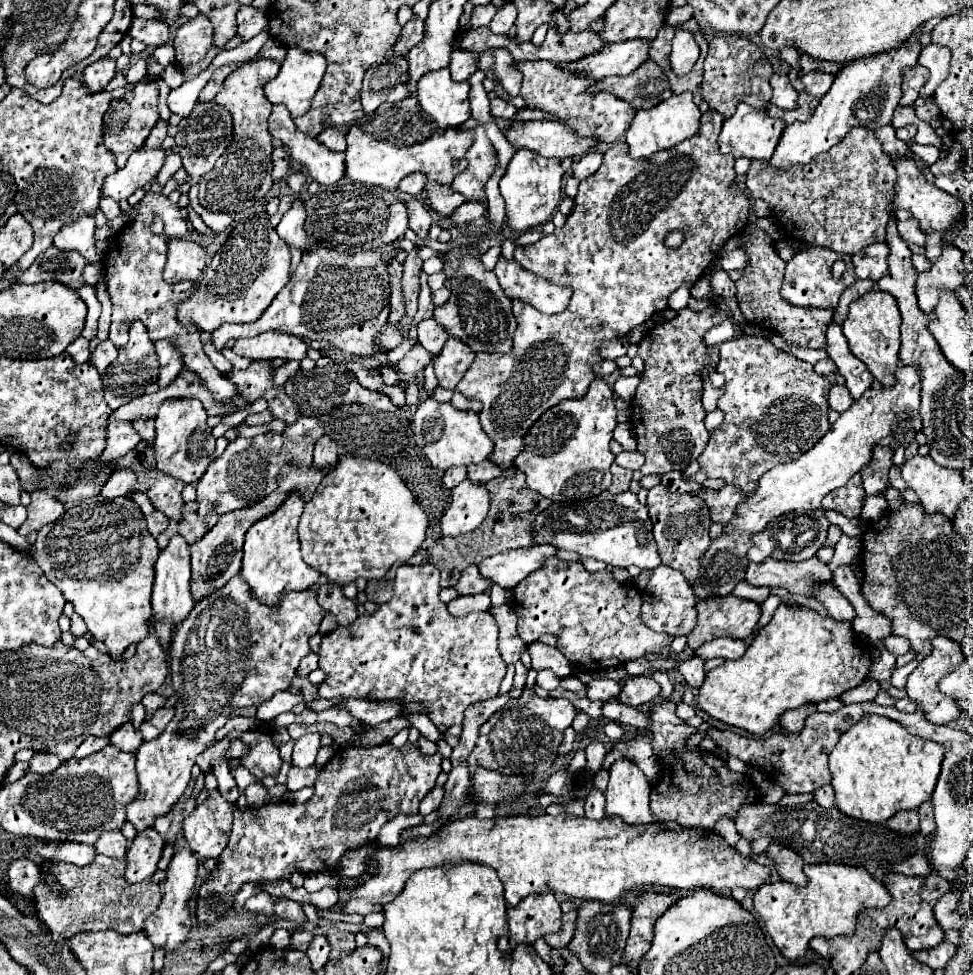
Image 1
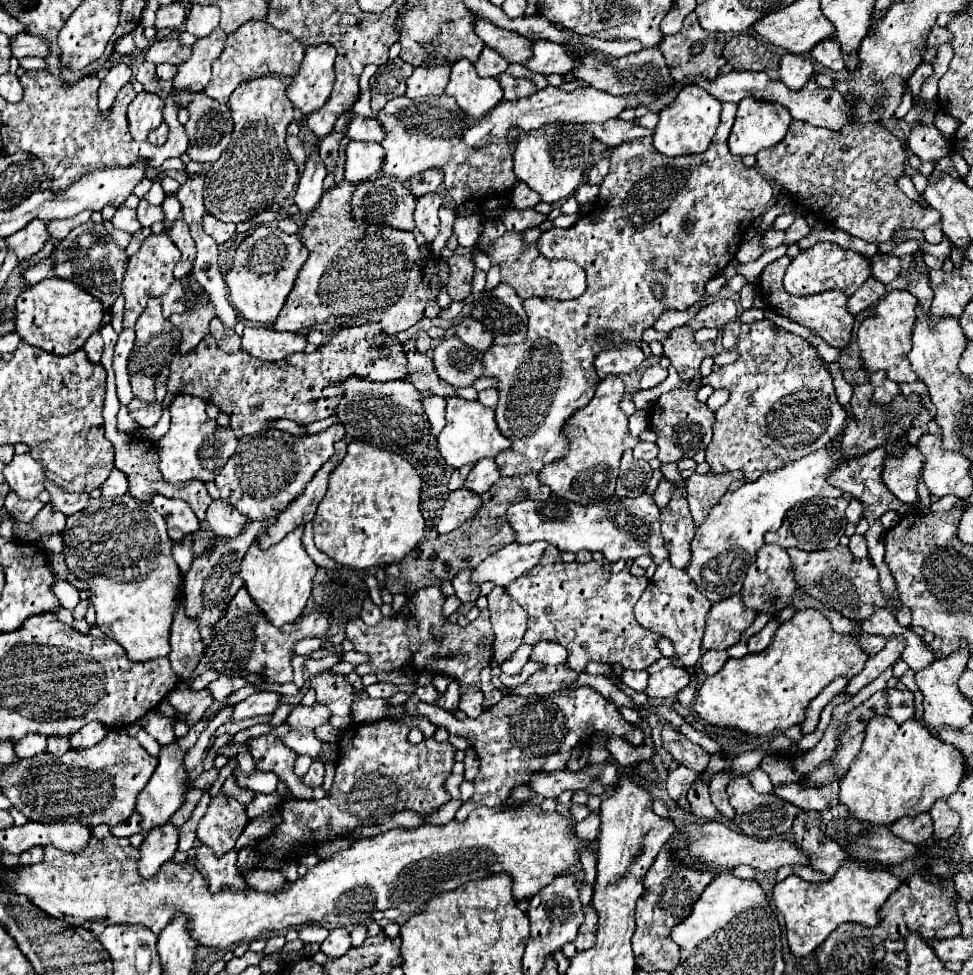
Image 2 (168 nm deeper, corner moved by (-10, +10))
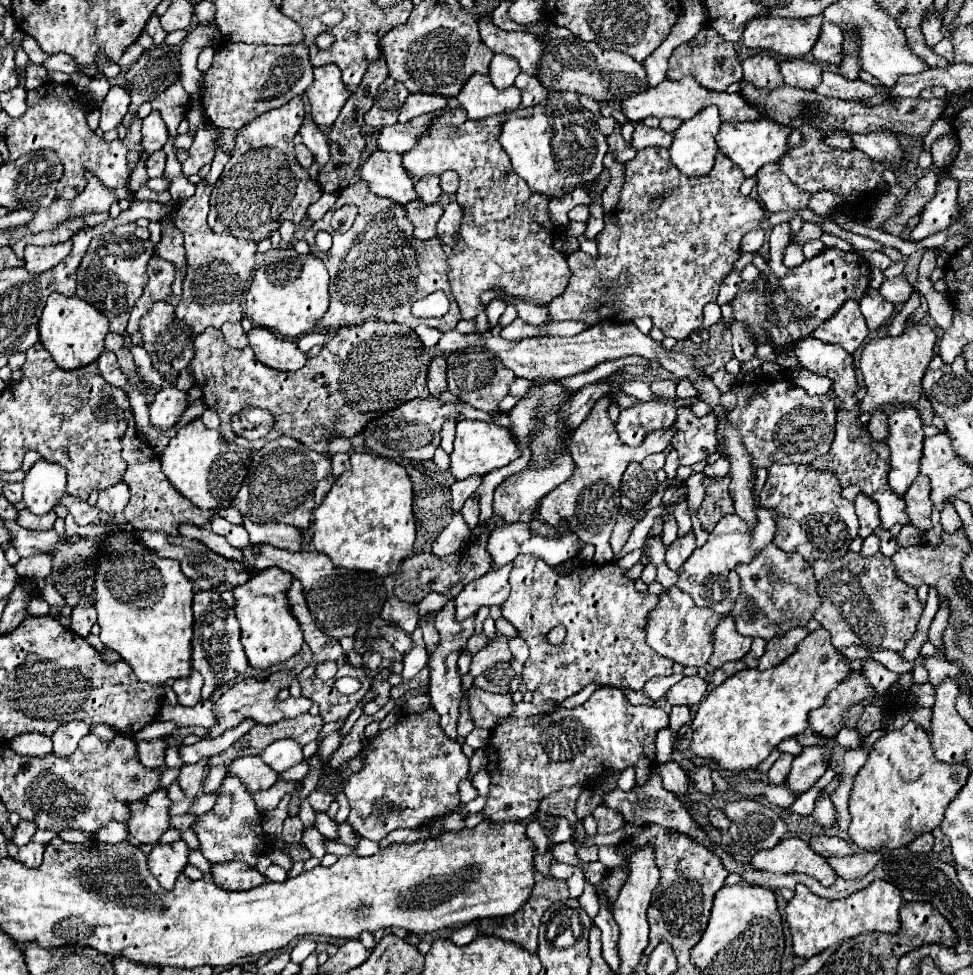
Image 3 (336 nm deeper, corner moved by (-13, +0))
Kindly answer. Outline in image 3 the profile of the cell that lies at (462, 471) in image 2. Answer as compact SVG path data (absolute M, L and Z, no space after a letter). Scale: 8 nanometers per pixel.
M471 476L471 478L467 478L463 482L455 482L451 486L451 498L453 498L451 508L453 508L453 512L459 512L463 508L465 500L479 488L479 484L481 484L481 476Z

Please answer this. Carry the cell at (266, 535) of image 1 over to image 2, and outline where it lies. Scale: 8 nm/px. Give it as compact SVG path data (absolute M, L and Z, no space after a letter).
M298 526L296 530L292 530L292 534L286 534L282 542L270 546L268 550L260 550L260 546L256 546L254 542L240 566L240 578L244 580L248 594L254 598L254 602L260 606L260 610L274 626L294 622L302 614L312 594L312 578L316 576L318 566L306 554L302 534L304 526Z

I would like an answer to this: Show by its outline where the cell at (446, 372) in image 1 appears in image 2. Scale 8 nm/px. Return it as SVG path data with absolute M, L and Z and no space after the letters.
M446 338L434 348L434 368L452 386L470 386L482 376L482 352L472 350L458 338Z

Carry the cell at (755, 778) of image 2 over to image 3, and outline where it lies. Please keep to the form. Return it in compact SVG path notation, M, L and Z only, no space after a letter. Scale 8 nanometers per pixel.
M859 852L845 858L827 858L831 868L843 878L843 880L857 880L871 872L875 864L881 860L881 852Z

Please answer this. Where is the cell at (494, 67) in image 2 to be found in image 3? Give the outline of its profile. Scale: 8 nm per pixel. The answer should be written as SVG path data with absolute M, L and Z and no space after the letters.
M495 54L493 62L491 62L489 78L495 88L505 90L507 86L511 86L515 82L519 72L521 72L521 68L519 68L519 64L515 64L515 60L509 60L509 56L503 56L503 54Z

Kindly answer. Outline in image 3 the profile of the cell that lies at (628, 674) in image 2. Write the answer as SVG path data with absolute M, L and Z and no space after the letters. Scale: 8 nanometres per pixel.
M673 674L673 676L667 676L667 678L651 678L651 680L645 684L643 692L645 692L649 698L659 700L661 696L665 696L665 694L669 692L669 688L671 688L673 684L677 684L681 678L683 678L683 674Z

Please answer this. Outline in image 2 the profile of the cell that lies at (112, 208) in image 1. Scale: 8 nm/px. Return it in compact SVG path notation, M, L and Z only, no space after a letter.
M124 204L116 210L116 214L112 218L112 224L114 224L114 228L120 228L120 230L130 232L130 234L134 234L134 232L138 232L142 228L138 218L136 218L136 210L126 208Z

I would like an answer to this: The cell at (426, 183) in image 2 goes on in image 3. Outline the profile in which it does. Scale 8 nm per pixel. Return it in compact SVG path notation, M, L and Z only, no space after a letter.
M445 172L445 174L441 174L441 188L443 188L443 192L445 194L455 194L457 192L457 188L459 188L459 176L457 176L457 172Z

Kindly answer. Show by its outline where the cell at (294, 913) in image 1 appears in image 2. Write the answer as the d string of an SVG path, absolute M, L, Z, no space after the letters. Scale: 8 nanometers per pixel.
M248 870L244 872L246 882L260 892L276 892L288 884L288 880L282 876L282 872L272 872L272 870Z

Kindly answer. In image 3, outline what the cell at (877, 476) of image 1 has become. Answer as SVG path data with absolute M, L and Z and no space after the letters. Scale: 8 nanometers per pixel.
M919 476L911 484L911 488L907 490L907 494L905 494L905 504L907 504L909 520L921 532L927 532L931 528L931 510L933 510L933 504L929 500L929 492L931 492L931 486L929 486L927 476Z

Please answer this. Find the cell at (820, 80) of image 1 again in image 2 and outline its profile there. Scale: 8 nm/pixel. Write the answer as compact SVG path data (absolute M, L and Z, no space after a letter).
M836 40L820 42L812 50L812 60L814 60L816 66L832 70L832 72L844 70L844 60L842 60L842 52L840 52L840 44Z

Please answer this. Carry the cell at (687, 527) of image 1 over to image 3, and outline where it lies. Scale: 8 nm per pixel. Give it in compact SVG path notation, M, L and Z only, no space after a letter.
M687 534L683 538L677 538L669 548L667 548L667 564L671 570L679 570L683 562L693 554L695 550L695 536Z

